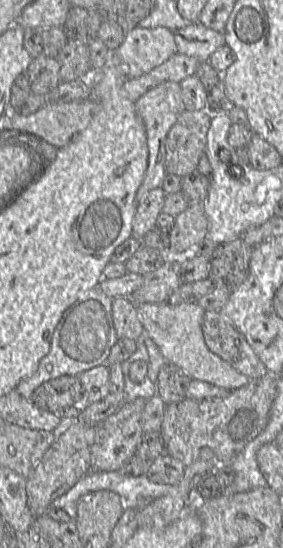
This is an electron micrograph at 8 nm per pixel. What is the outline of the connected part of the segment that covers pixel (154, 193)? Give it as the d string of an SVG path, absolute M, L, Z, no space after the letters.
M162 187L149 191L138 202L132 223L132 236L142 239L150 230L156 227L156 222L165 200Z

